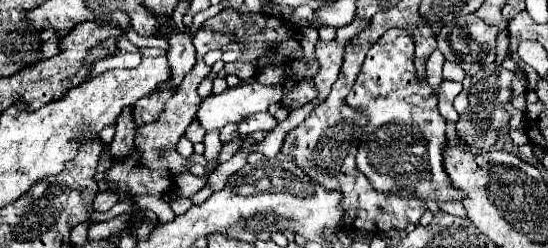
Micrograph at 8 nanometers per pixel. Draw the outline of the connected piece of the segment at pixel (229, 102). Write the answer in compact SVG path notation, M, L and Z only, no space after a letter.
M248 83L228 87L220 95L210 95L196 111L196 121L206 129L222 129L228 123L240 123L252 113L266 111L270 103L282 99L282 87L268 87L262 83Z

